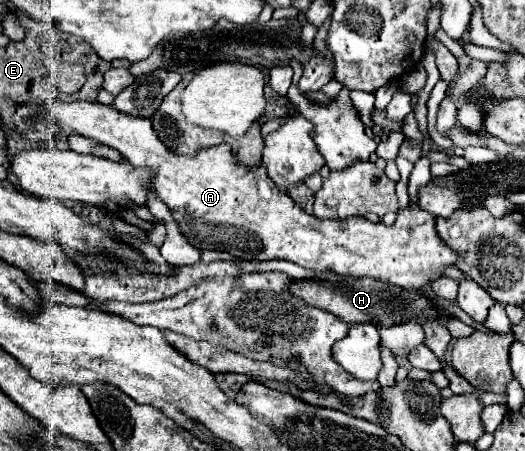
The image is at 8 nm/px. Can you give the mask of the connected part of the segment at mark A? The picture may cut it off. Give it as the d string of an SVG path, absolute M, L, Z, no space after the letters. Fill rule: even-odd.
M56 100L48 104L46 110L56 120L58 128L64 134L76 132L76 134L88 136L100 144L106 144L118 150L132 166L152 168L156 172L154 176L156 196L172 212L172 218L178 224L182 236L198 250L222 250L240 260L280 258L280 260L290 260L302 268L316 270L316 272L332 270L342 276L354 276L354 278L368 276L368 278L376 278L376 280L382 280L400 288L408 288L408 290L428 286L434 278L442 274L446 266L452 266L458 260L456 252L452 252L436 236L434 216L420 210L418 206L410 204L404 210L398 210L398 218L392 226L386 226L382 222L372 224L362 216L344 218L344 220L330 220L330 218L320 220L314 214L308 214L300 204L296 204L282 188L272 184L264 166L244 168L244 164L240 164L234 158L228 144L202 148L194 156L182 156L166 148L166 144L154 132L150 120L144 120L138 116L124 116L122 112L116 112L116 108L112 106L104 106L98 102L92 104L86 100L76 100L72 104L64 104Z

